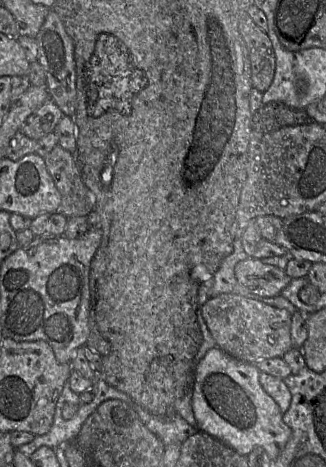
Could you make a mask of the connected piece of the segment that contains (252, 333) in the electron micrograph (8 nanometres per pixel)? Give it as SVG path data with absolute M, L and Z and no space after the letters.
M220 294L201 306L202 316L216 345L235 358L250 363L282 357L293 348L291 338L292 313L260 300L238 294Z

